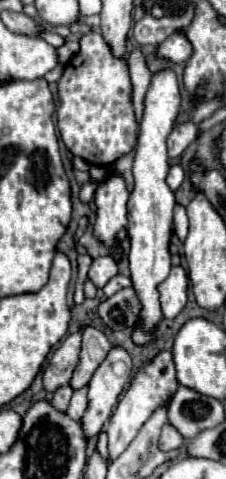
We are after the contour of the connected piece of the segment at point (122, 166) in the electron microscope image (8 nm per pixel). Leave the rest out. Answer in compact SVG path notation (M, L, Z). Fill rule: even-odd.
M136 148L128 154L124 154L122 158L116 160L116 166L114 166L114 172L122 174L124 180L126 180L126 188L132 192L134 190L134 176L132 176L132 162L134 162L134 154L136 154Z

